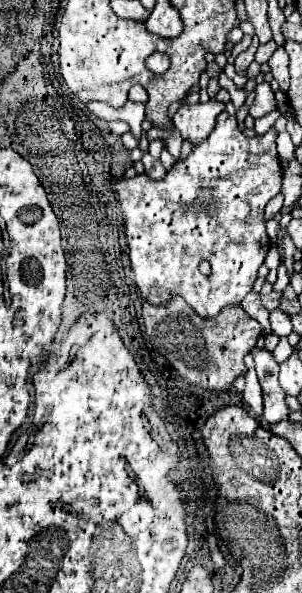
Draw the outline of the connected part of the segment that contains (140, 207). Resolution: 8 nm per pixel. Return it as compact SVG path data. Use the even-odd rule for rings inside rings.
M221 112L219 118L217 118L217 124L215 124L215 130L211 132L211 136L193 148L193 152L185 158L185 160L179 160L163 180L155 182L151 180L149 176L141 174L141 176L135 176L131 180L127 178L119 178L117 182L113 182L113 190L117 194L117 200L119 200L119 206L121 206L121 214L123 214L123 220L125 220L125 238L127 238L127 250L129 250L129 262L131 262L131 270L135 274L135 284L141 292L141 296L151 302L153 306L163 306L167 304L171 298L175 296L181 296L185 298L185 302L201 316L201 318L215 318L225 306L237 306L241 304L241 300L251 292L253 288L253 282L257 278L257 270L259 266L263 264L265 256L267 256L267 250L269 250L269 236L265 232L265 204L281 192L281 180L283 180L283 170L281 170L281 162L279 162L279 156L277 156L277 148L275 148L275 140L277 140L277 130L271 128L267 134L263 136L253 136L253 138L247 138L239 126L237 126L237 120L233 116L229 116L227 112ZM203 260L209 260L211 262L211 274L201 274L199 272L199 262Z

